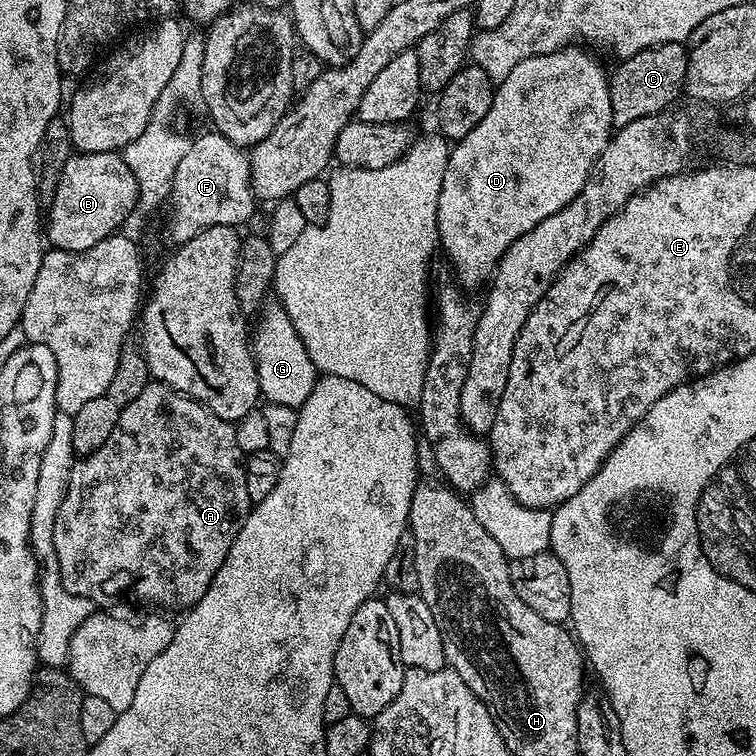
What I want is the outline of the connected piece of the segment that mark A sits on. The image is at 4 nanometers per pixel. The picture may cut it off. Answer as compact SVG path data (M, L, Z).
M150 382L144 387L142 394L138 394L138 398L134 398L134 402L130 402L130 406L122 410L114 430L110 430L110 438L106 438L100 448L77 460L80 461L73 466L72 473L67 473L62 506L58 510L58 518L54 518L54 554L60 571L60 585L84 602L108 600L127 588L132 588L138 599L145 600L148 604L161 604L164 608L187 610L199 602L202 594L206 594L214 574L218 574L218 570L226 562L230 546L234 546L234 538L238 538L238 530L242 530L244 519L253 507L251 498L246 494L244 460L236 444L235 427L229 421L215 416L200 401L183 396L167 384Z

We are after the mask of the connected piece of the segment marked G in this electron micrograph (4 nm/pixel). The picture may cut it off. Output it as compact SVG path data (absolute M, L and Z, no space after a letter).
M278 304L267 305L260 314L258 328L252 336L253 356L259 376L261 395L269 402L299 408L316 385L318 373L310 362L302 340L298 338L293 323L284 308Z

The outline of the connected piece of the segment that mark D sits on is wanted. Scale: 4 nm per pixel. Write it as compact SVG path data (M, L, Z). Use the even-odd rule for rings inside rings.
M568 54L531 56L522 62L518 62L518 66L514 66L506 74L506 78L495 85L492 93L492 105L486 114L486 118L482 118L482 122L478 122L478 126L474 126L474 130L470 130L470 134L466 134L466 138L455 141L451 145L446 174L442 178L442 194L438 194L436 235L439 247L442 252L444 248L449 262L452 263L453 270L456 271L457 278L455 277L455 279L465 289L478 287L484 279L485 283L495 273L496 265L499 264L502 254L514 241L522 238L522 234L534 230L534 226L538 226L538 222L542 222L542 218L550 218L550 214L558 214L558 210L565 208L578 195L582 186L592 174L594 162L600 157L602 150L606 150L608 141L614 135L610 90L608 89L609 73L607 71L604 73L603 66L592 56L564 55Z

